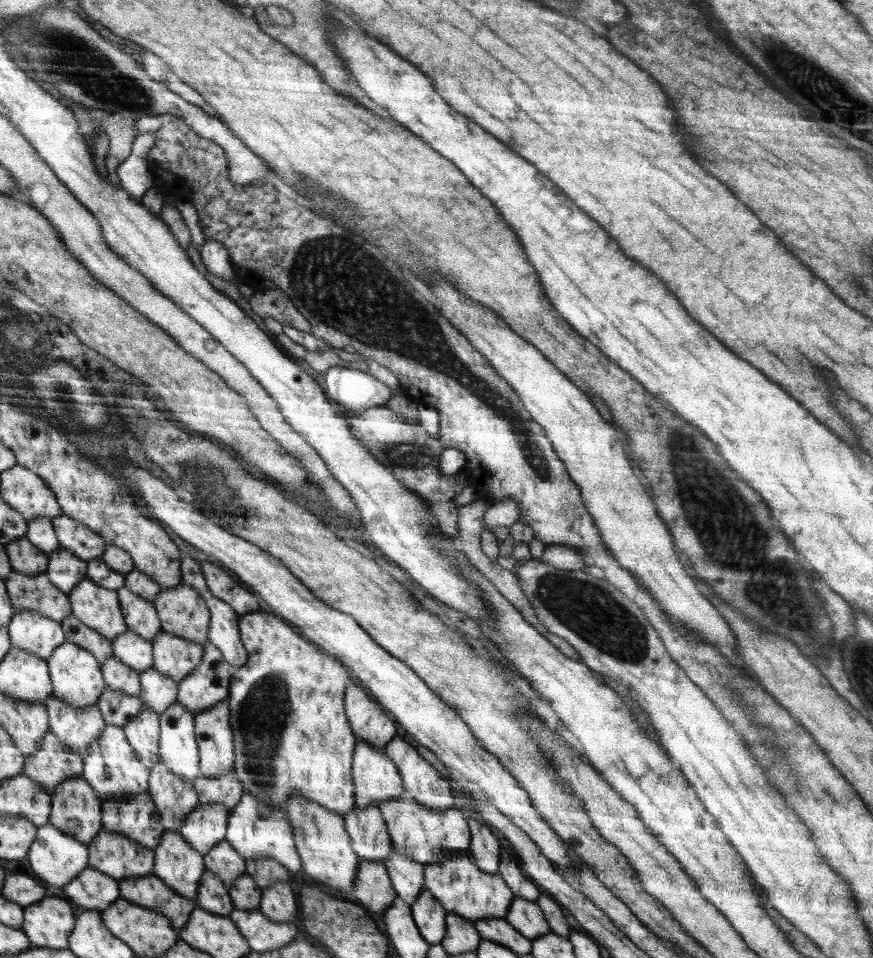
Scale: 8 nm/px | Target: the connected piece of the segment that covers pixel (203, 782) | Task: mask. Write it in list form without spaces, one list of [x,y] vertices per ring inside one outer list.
[[[235,771],[217,777],[205,777],[200,774],[194,785],[199,793],[199,806],[220,804],[229,810],[229,814],[238,806],[244,793]]]

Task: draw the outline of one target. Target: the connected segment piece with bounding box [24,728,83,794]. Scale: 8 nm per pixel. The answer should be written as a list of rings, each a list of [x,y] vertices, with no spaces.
[[[49,728],[48,734],[40,742],[39,750],[28,755],[24,772],[54,794],[62,782],[83,774],[83,759]]]

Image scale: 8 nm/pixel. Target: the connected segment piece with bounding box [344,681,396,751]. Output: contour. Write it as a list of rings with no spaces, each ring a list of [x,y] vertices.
[[[356,681],[350,688],[346,688],[344,706],[354,736],[358,736],[381,751],[394,738],[396,734],[394,722],[384,714],[385,710],[360,690]]]

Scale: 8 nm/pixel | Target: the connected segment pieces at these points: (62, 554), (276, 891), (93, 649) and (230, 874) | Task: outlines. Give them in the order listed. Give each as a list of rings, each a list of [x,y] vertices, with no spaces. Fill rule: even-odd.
[[[60,546],[59,550],[50,557],[46,573],[52,585],[55,585],[60,592],[69,595],[87,579],[87,562]]]
[[[276,881],[263,888],[259,910],[270,920],[288,923],[296,918],[298,906],[296,896],[290,890],[290,882]]]
[[[68,616],[68,618],[61,620],[61,624],[66,638],[70,642],[85,648],[84,650],[88,650],[101,665],[110,656],[113,656],[113,644],[102,633],[82,624],[76,616]]]
[[[224,838],[204,856],[206,870],[225,884],[232,884],[245,872],[245,858]]]

